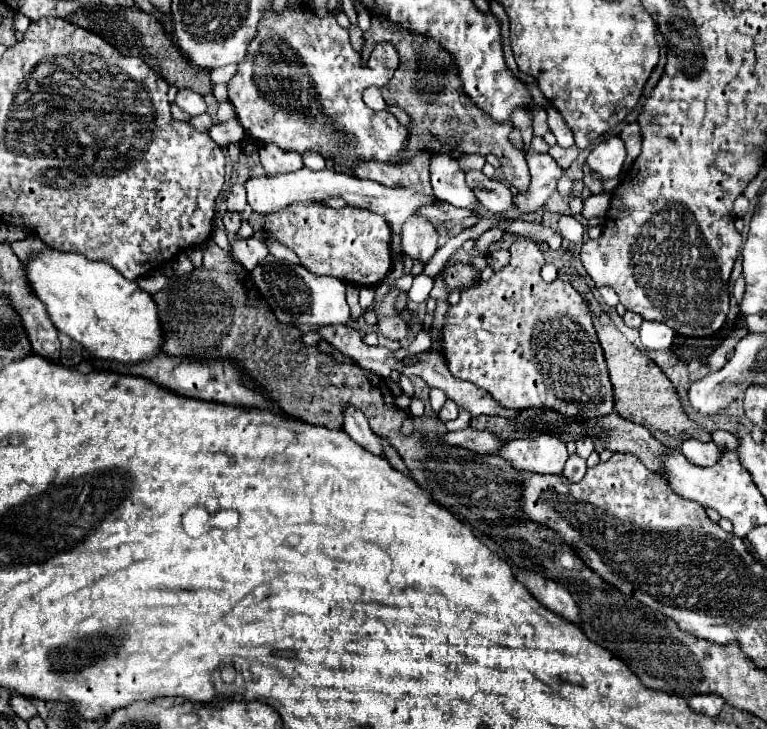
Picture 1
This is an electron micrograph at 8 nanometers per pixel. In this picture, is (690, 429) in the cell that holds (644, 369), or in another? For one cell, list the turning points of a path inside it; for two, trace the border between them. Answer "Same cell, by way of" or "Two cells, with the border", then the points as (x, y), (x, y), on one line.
Same cell, by way of (656, 395), (676, 404), (687, 425)

